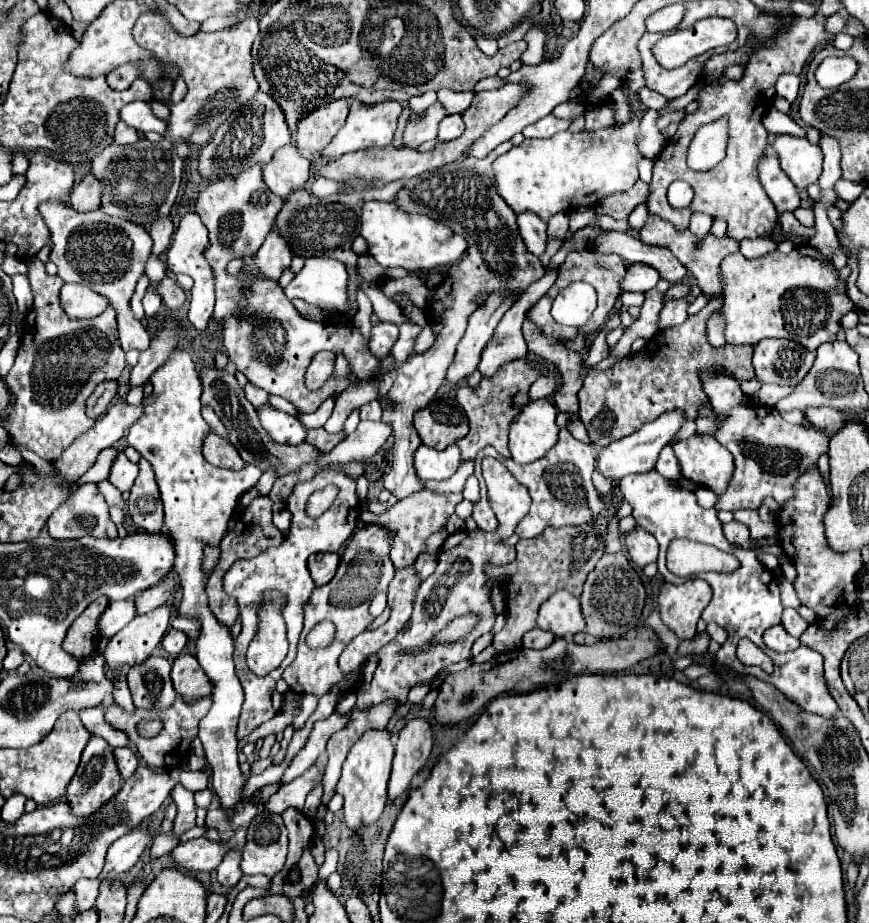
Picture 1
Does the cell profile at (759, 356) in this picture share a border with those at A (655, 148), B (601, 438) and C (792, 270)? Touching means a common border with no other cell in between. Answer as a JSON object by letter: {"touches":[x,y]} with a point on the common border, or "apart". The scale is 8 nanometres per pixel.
{"A":"apart","B":{"touches":[752,362]},"C":{"touches":[788,339]}}

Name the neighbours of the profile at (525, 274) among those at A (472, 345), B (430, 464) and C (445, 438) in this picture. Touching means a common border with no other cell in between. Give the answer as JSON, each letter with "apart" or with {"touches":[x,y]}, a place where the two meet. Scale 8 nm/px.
{"A":{"touches":[458,343]},"B":{"touches":[413,463]},"C":{"touches":[422,409]}}

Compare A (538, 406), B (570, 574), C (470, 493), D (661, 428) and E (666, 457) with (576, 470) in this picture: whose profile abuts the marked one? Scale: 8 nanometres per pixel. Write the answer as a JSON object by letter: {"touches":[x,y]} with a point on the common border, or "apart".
{"A":{"touches":[539,457]},"B":{"touches":[563,525]},"C":{"touches":[479,488]},"D":{"touches":[597,459]},"E":"apart"}

